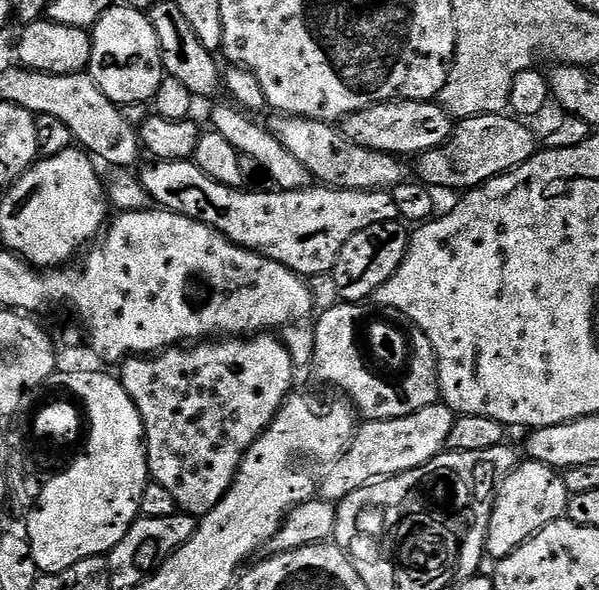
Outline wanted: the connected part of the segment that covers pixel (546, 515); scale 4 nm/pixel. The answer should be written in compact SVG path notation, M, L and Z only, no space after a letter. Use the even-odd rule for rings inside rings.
M532 460L522 461L497 487L491 520L487 528L485 553L497 559L511 556L531 536L538 534L547 524L566 517L570 492L564 477L553 467Z

